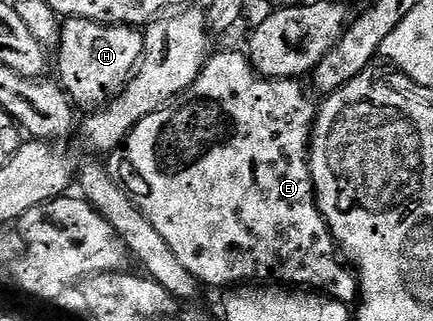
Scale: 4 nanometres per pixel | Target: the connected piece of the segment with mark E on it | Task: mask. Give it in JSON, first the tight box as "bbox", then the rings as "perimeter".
{"bbox":[111,51,359,305],"perimeter":[[[244,51],[210,55],[205,69],[184,92],[180,102],[170,103],[158,112],[152,112],[150,116],[143,118],[143,122],[135,125],[124,144],[112,153],[111,171],[117,183],[139,206],[139,210],[143,210],[147,222],[151,222],[151,226],[155,226],[155,230],[163,234],[167,246],[175,250],[175,258],[179,258],[179,262],[183,262],[183,266],[187,266],[187,270],[191,270],[191,274],[195,274],[202,285],[237,286],[242,282],[280,282],[285,286],[320,292],[341,304],[352,305],[359,296],[357,273],[348,263],[343,262],[331,230],[317,208],[317,196],[313,193],[313,179],[309,169],[309,140],[313,137],[313,124],[317,121],[319,104],[305,93],[301,84],[304,83],[300,79],[268,80],[266,76],[261,76],[253,69],[253,63]]]}

